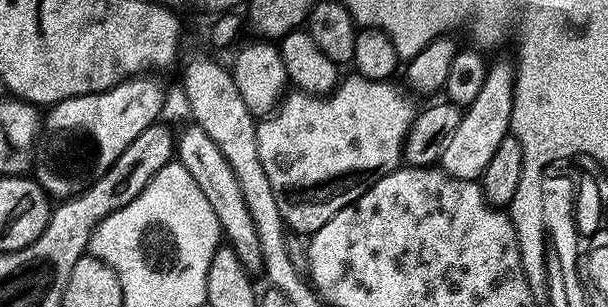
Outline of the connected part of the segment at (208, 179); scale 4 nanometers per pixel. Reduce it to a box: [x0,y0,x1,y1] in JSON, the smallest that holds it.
[175,124,263,274]

